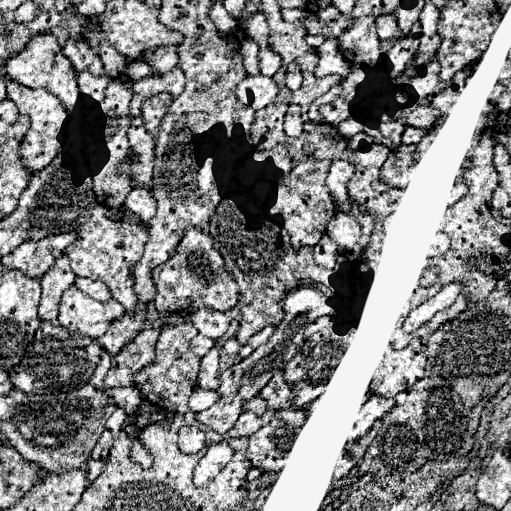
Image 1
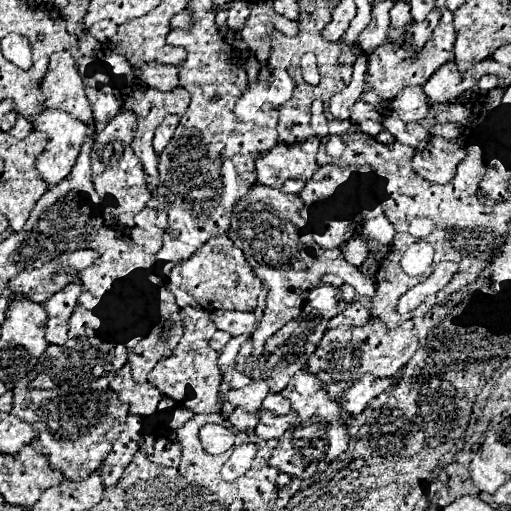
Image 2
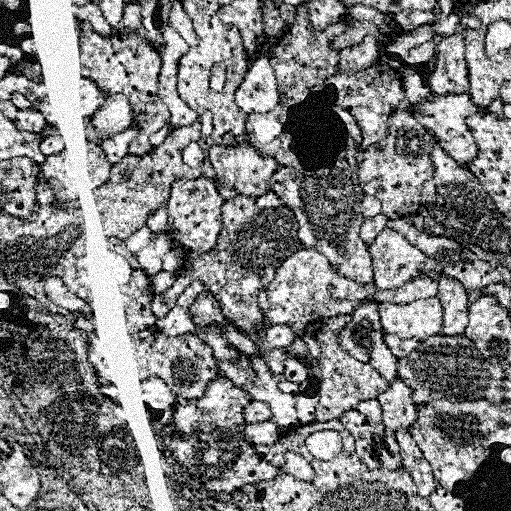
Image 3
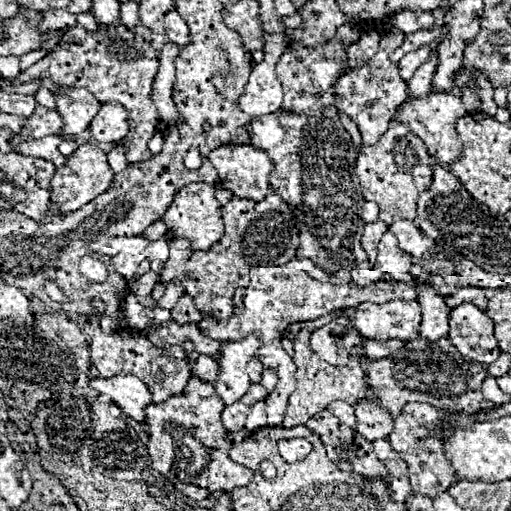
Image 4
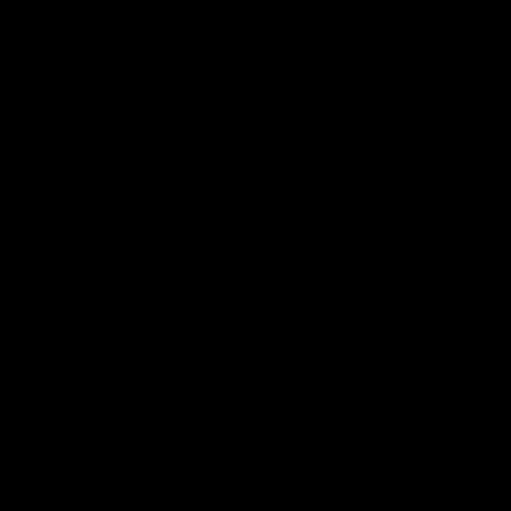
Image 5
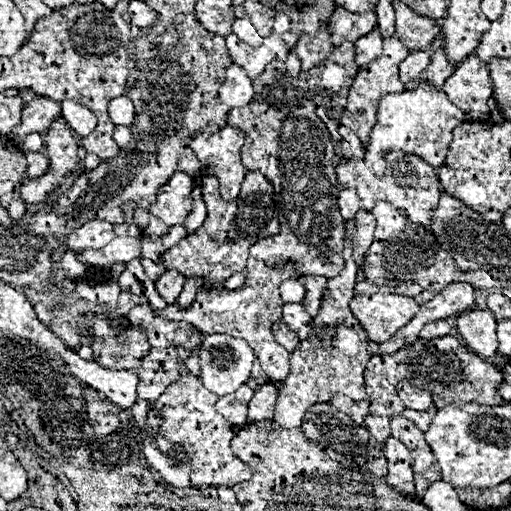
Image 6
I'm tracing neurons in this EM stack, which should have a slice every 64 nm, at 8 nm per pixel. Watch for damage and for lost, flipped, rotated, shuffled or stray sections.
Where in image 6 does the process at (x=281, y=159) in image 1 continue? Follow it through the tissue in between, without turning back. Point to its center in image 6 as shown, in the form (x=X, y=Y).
(x=218, y=154)

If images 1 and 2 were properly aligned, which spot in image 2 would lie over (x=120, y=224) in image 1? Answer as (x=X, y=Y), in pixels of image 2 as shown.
(x=127, y=242)

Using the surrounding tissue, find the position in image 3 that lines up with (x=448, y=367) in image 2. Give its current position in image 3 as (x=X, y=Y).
(x=58, y=381)

